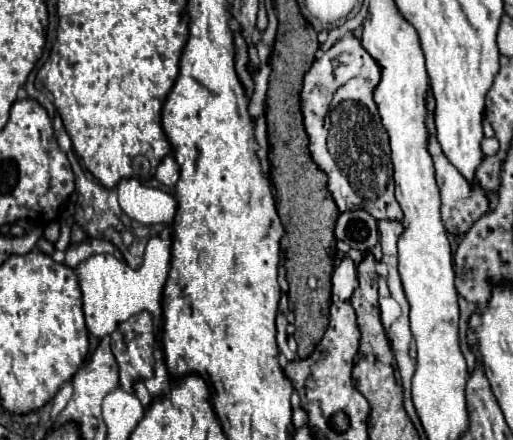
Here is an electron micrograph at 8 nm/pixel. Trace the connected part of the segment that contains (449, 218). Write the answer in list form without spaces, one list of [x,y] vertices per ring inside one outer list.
[[[429,94],[427,98],[427,110],[429,110],[429,120],[427,120],[427,128],[429,128],[429,134],[431,134],[431,140],[429,140],[429,152],[433,156],[433,162],[435,162],[435,170],[437,170],[437,184],[439,184],[439,190],[441,190],[441,210],[443,210],[443,224],[447,228],[447,232],[451,234],[465,234],[471,224],[475,220],[479,220],[487,210],[489,210],[489,202],[485,198],[485,194],[481,192],[479,184],[475,186],[469,186],[469,182],[459,174],[459,170],[443,156],[437,140],[435,140],[435,128],[433,128],[433,96]]]

